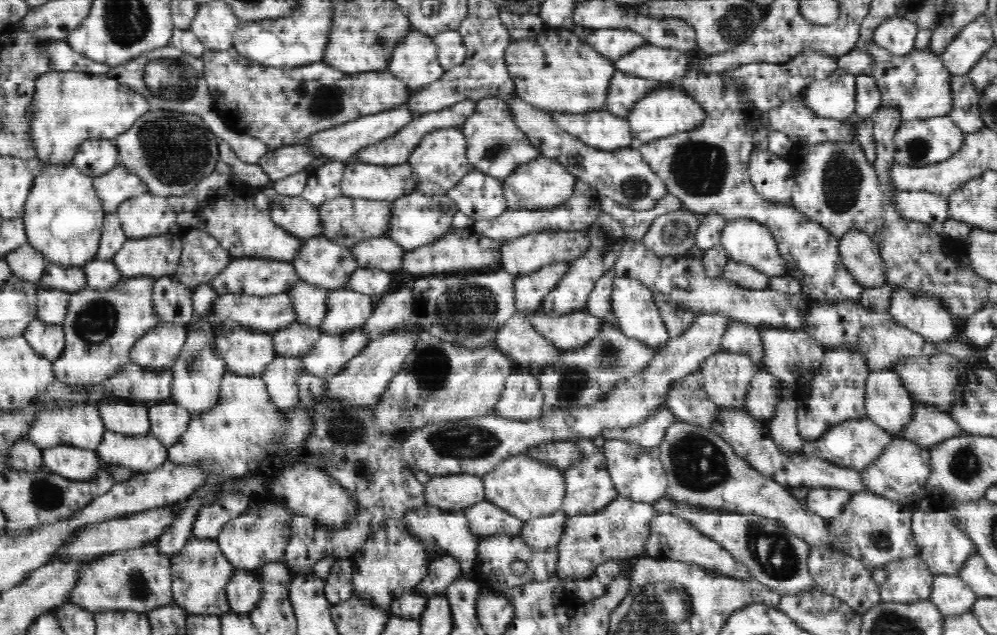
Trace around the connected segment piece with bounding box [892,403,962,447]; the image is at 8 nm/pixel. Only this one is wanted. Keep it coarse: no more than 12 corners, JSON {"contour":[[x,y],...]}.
{"contour":[[916,403],[892,436],[932,447],[960,433],[950,413]]}

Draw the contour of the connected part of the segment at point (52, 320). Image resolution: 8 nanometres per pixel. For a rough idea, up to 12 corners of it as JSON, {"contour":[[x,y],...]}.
{"contour":[[37,290],[37,319],[61,325],[71,293]]}

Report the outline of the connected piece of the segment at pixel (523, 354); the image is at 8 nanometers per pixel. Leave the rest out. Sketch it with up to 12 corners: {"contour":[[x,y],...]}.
{"contour":[[518,312],[492,346],[516,363],[552,366],[564,351]]}

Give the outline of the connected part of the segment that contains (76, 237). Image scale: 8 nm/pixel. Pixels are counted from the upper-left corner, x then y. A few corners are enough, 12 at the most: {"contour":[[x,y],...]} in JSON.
{"contour":[[72,162],[46,164],[22,220],[49,263],[97,257],[107,213]]}

